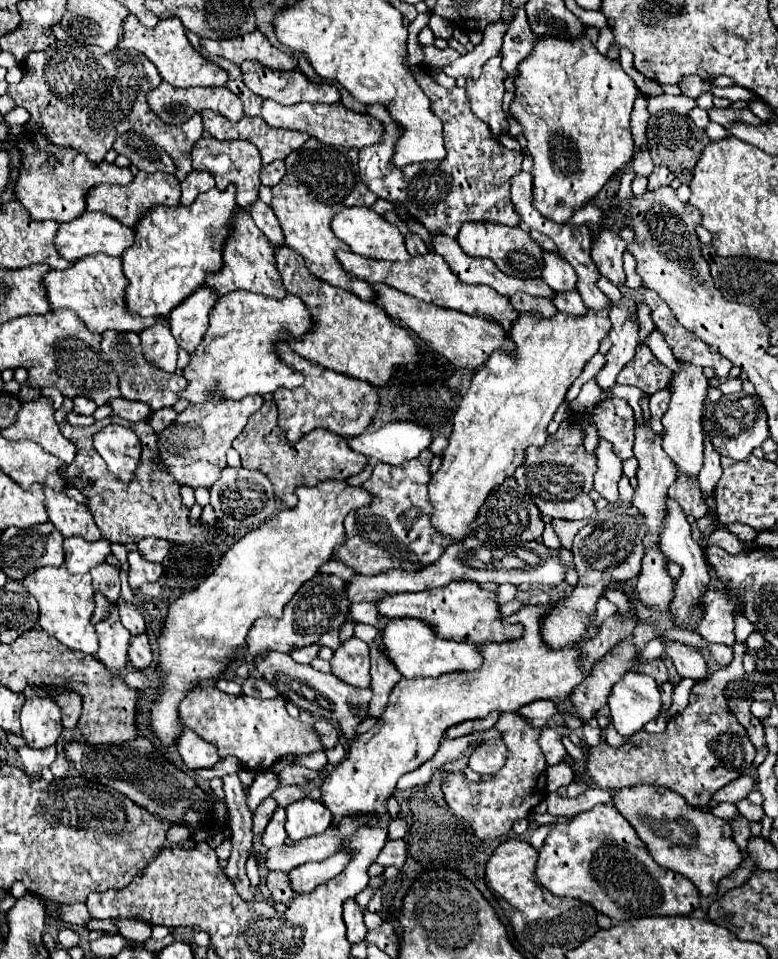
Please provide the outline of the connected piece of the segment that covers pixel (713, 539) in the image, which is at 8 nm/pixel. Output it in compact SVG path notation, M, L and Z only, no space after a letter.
M715 530L715 532L709 534L709 538L707 536L701 538L701 542L703 544L717 544L717 546L725 548L727 552L741 552L743 550L739 538L735 534L731 534L731 532L727 532L727 530Z

